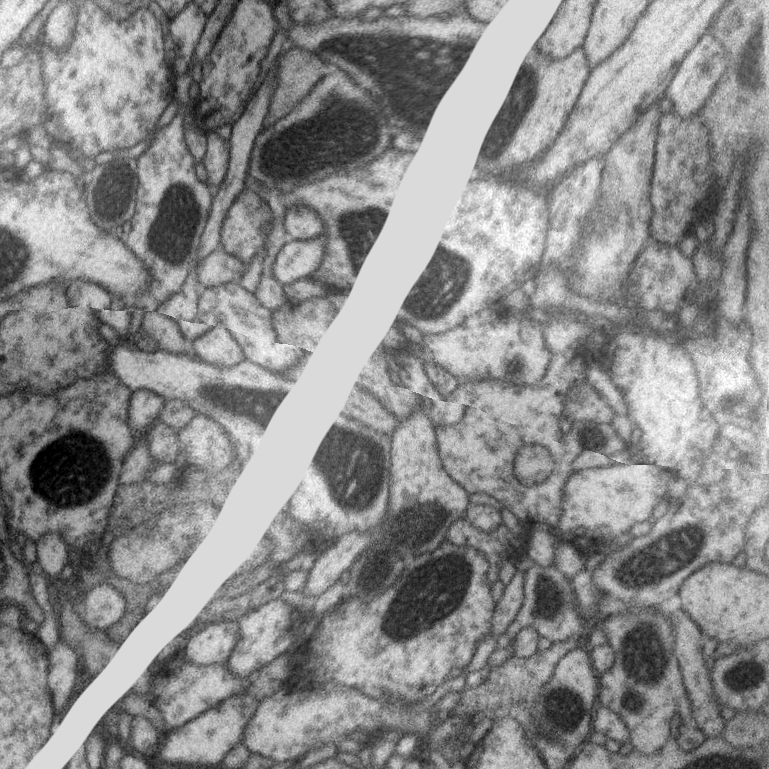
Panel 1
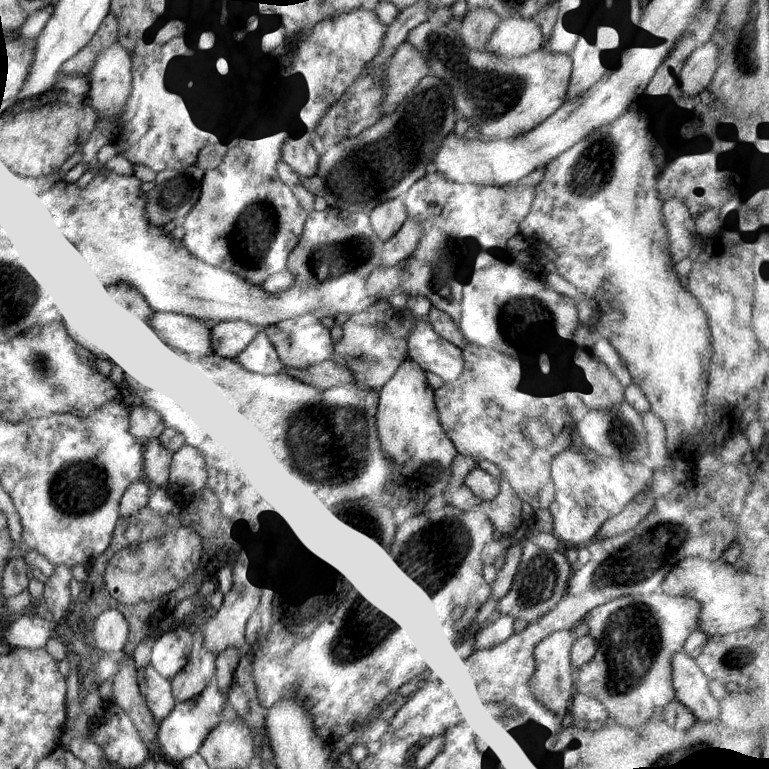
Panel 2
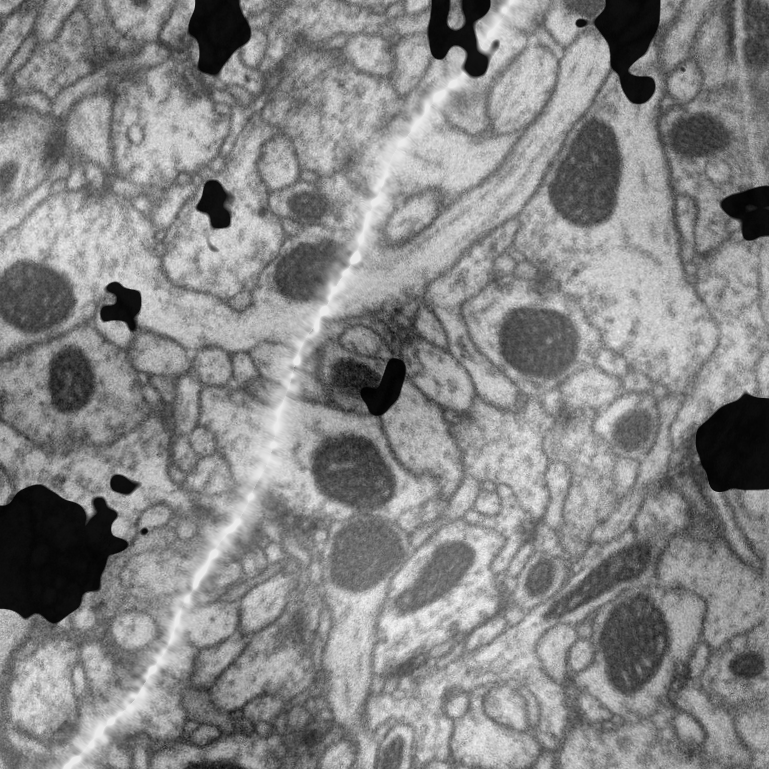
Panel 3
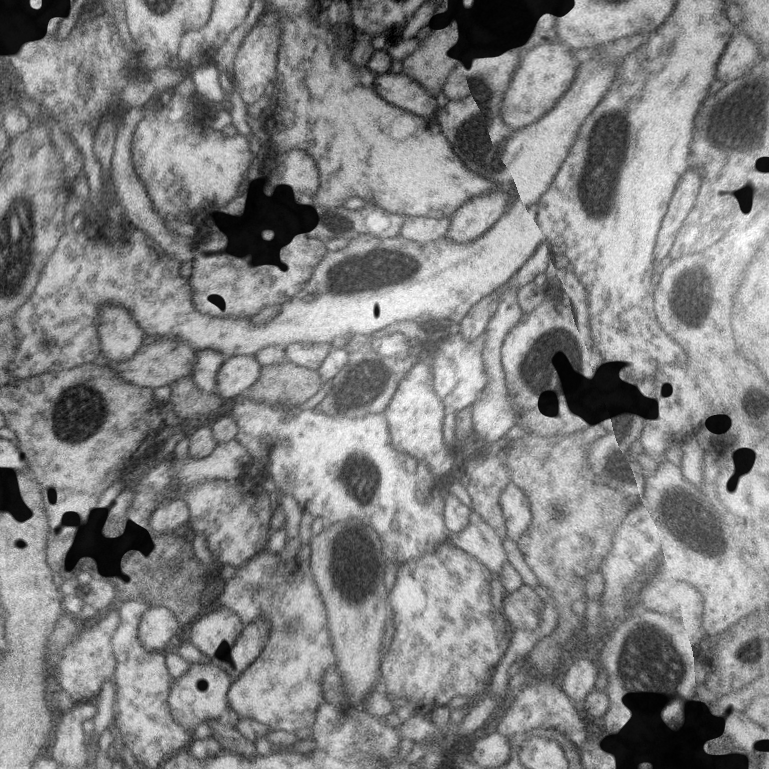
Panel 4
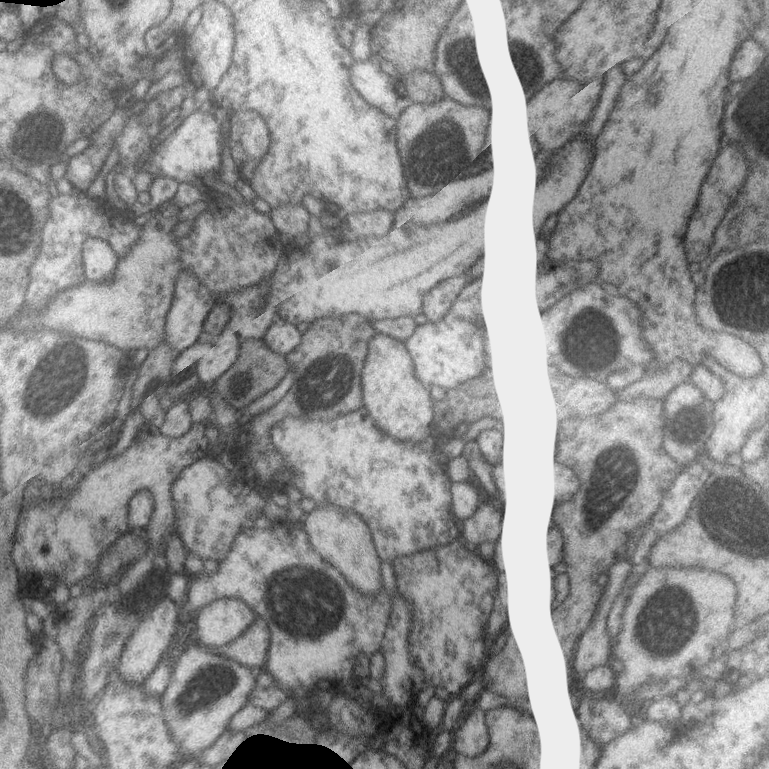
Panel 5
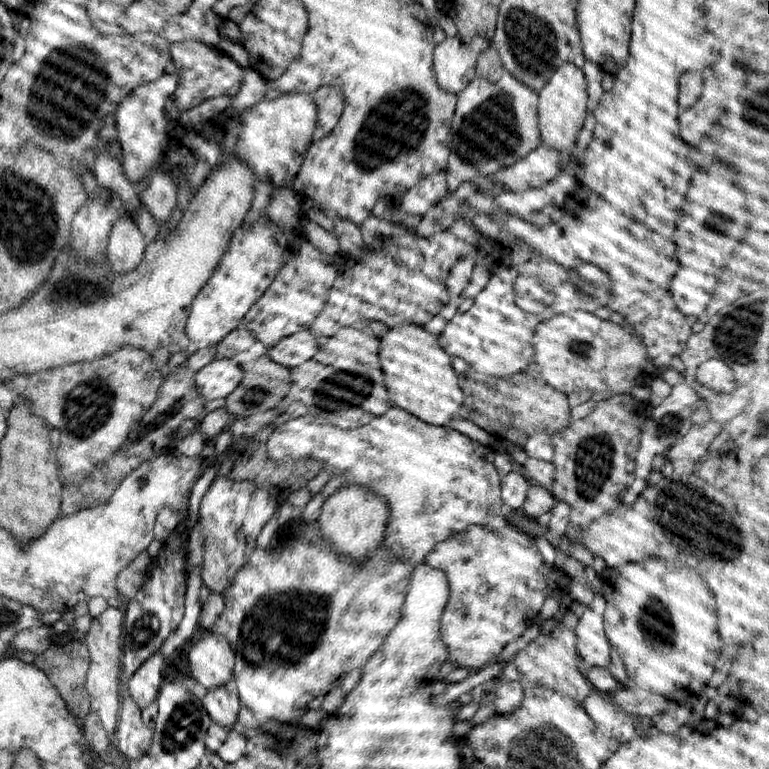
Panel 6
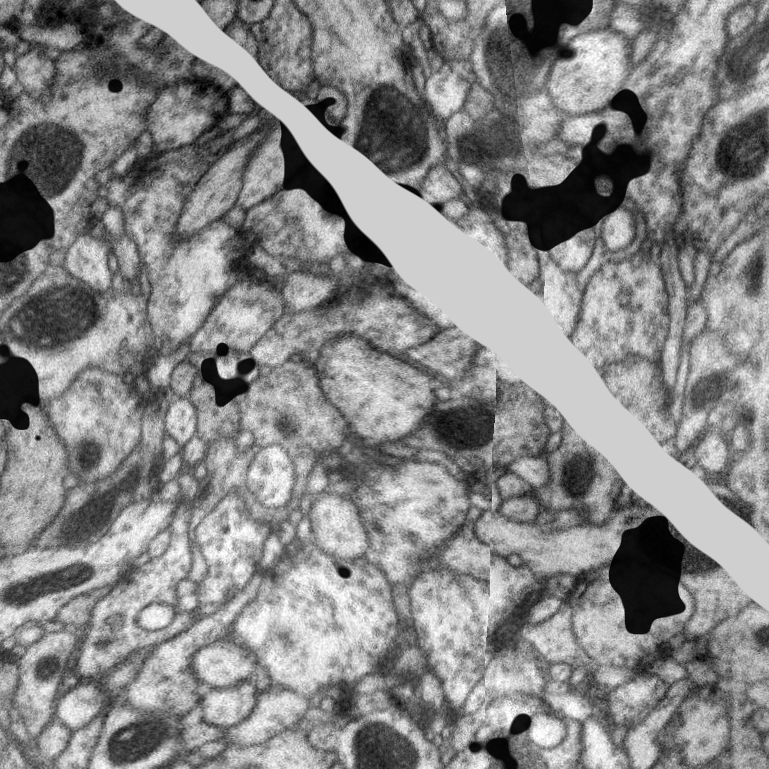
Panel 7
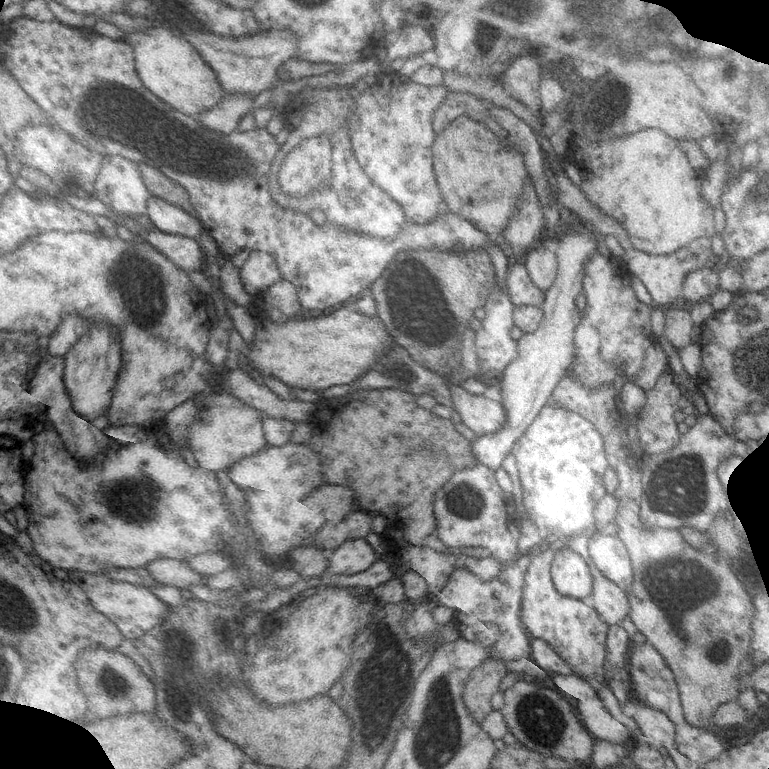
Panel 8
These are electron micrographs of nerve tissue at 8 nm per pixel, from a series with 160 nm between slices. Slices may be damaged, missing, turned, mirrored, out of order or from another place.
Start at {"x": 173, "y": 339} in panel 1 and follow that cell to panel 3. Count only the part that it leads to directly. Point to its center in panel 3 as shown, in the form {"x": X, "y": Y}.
{"x": 156, "y": 356}

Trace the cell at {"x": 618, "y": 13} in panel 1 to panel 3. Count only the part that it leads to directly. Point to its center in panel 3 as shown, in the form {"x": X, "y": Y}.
{"x": 50, "y": 276}

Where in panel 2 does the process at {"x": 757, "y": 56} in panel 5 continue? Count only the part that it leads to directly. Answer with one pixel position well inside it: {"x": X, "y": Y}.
{"x": 698, "y": 70}

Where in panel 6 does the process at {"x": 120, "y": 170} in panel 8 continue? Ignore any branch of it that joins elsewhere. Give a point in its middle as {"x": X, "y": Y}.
{"x": 456, "y": 63}

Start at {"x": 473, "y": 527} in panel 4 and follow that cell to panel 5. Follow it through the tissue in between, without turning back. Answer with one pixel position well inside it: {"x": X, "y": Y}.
{"x": 489, "y": 522}

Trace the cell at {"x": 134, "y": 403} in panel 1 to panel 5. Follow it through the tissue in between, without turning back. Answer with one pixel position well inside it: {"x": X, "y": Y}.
{"x": 191, "y": 302}

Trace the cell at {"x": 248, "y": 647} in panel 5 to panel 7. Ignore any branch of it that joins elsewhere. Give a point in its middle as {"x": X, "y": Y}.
{"x": 226, "y": 705}

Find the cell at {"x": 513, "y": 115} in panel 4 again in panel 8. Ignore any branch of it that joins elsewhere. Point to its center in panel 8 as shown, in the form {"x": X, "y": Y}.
{"x": 171, "y": 68}

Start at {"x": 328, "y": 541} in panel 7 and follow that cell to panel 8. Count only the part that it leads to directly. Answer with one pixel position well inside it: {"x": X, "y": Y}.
{"x": 483, "y": 416}

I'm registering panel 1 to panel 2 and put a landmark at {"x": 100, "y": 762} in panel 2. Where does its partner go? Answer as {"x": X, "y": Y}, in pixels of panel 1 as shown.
{"x": 127, "y": 763}

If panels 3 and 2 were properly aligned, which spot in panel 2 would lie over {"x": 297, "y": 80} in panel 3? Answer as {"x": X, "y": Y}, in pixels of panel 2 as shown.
{"x": 313, "y": 57}

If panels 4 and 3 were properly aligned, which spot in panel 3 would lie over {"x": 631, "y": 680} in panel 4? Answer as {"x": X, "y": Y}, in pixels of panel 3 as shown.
{"x": 619, "y": 646}

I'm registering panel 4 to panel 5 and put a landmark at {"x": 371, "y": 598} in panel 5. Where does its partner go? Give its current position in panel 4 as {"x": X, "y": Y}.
{"x": 375, "y": 620}

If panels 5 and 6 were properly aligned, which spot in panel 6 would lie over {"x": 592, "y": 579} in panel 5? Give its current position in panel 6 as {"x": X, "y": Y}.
{"x": 579, "y": 572}

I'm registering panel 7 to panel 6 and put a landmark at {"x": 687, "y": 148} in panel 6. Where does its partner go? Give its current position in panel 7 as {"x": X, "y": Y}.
{"x": 727, "y": 80}

